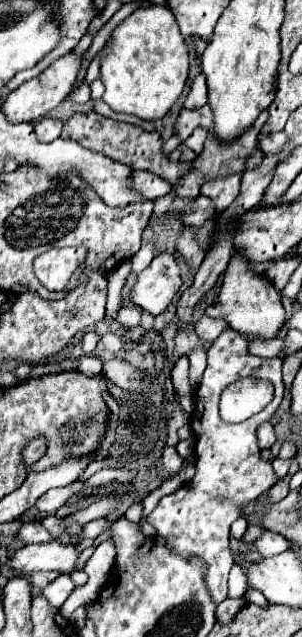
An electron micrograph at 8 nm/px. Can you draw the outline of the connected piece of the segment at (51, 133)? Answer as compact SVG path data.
M43 118L39 122L35 122L35 134L39 138L39 142L53 142L61 136L61 130L63 130L63 124L61 120L55 120L55 118Z

